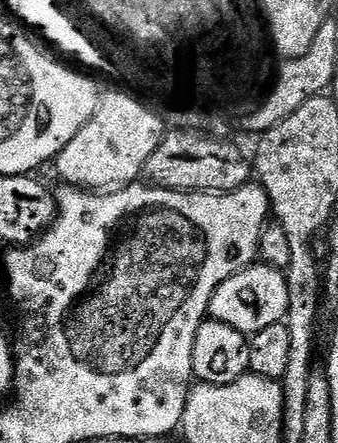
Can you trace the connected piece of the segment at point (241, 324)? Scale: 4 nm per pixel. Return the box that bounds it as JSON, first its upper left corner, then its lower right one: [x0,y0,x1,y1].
[208,264,289,336]

